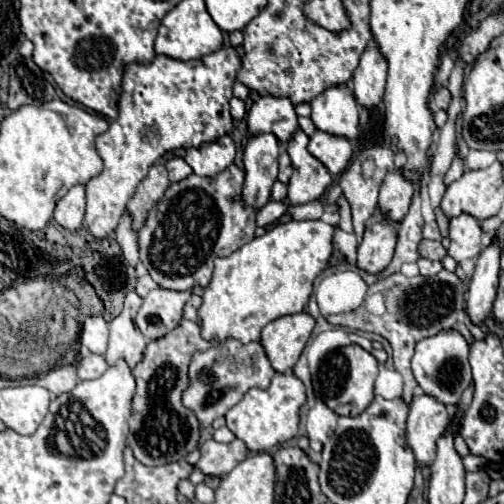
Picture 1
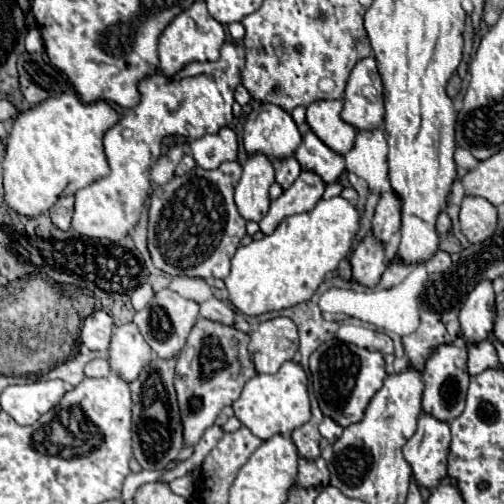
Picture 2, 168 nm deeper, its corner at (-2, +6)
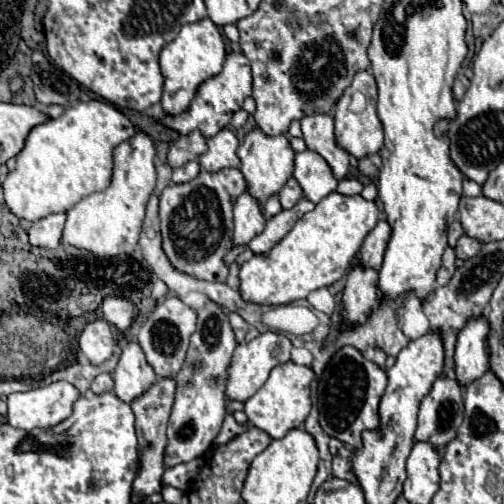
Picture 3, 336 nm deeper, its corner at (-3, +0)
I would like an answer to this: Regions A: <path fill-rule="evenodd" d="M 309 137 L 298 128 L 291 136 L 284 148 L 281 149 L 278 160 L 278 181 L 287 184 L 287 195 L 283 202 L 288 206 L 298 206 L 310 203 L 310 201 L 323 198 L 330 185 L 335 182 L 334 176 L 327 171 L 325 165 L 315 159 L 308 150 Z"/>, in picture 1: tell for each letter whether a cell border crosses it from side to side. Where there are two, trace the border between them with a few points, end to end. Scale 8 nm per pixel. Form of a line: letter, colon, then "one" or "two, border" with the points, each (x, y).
A: two, border (284, 147), (292, 167), (287, 184)

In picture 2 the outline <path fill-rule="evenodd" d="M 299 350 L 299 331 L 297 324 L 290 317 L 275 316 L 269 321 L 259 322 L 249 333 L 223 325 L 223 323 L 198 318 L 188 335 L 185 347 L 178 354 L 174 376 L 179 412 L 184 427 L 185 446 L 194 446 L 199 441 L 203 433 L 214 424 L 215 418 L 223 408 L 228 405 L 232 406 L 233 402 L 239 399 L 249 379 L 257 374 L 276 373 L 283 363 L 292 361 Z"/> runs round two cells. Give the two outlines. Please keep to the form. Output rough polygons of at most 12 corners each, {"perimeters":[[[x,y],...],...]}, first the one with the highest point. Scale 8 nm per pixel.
{"perimeters":[[[275,316],[249,332],[258,374],[276,373],[300,350],[297,324]],[[195,322],[174,376],[185,446],[258,374],[248,332]]]}

